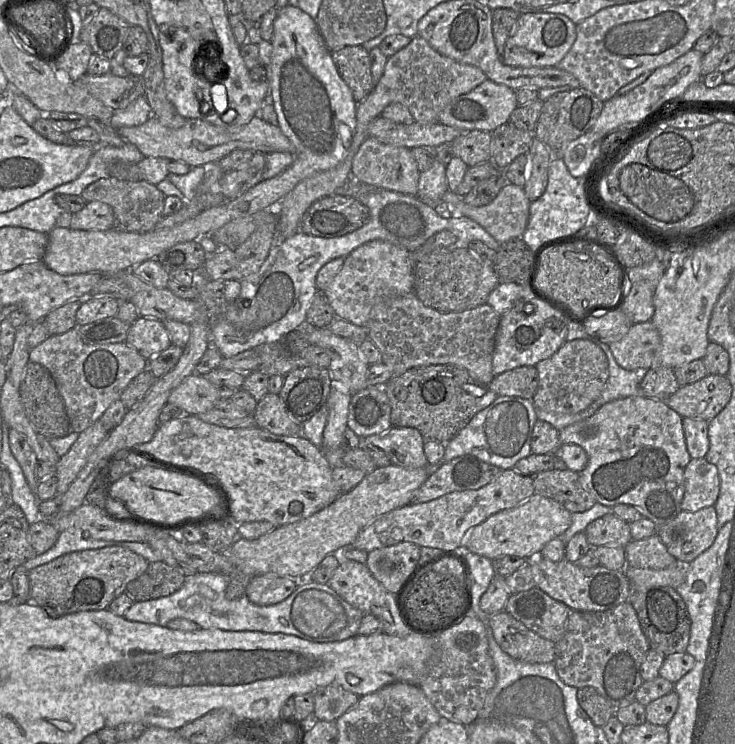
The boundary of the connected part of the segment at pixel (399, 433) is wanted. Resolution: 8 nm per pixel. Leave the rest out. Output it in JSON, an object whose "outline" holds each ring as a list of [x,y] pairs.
{"outline":[[[392,426],[384,433],[360,438],[360,447],[375,446],[388,455],[392,465],[405,468],[428,466],[424,443],[422,434],[412,427]]]}

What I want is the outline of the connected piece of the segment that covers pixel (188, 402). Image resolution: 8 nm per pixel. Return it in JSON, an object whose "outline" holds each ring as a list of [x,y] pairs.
{"outline":[[[193,373],[170,393],[168,403],[180,407],[189,415],[198,415],[211,410],[220,400],[218,388],[203,375]]]}

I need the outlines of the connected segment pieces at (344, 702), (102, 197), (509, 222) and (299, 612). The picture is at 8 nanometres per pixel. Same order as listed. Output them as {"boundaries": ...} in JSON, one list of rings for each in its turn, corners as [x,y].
{"boundaries":[[[[330,684],[313,693],[314,715],[318,720],[336,721],[342,714],[353,707],[360,699],[338,684]]],[[[115,177],[102,178],[84,189],[80,195],[86,202],[99,201],[110,205],[114,212],[115,230],[146,233],[155,229],[161,220],[166,196],[156,185],[145,180],[128,181]]],[[[506,182],[496,198],[489,204],[476,207],[465,202],[464,196],[457,192],[447,190],[442,198],[442,202],[447,203],[455,215],[468,217],[480,224],[499,243],[506,243],[512,239],[522,238],[530,216],[531,201],[526,196],[524,188]]],[[[195,573],[186,576],[182,587],[169,596],[134,602],[123,617],[128,621],[162,627],[175,618],[184,618],[195,622],[202,629],[283,633],[310,642],[328,643],[357,635],[361,620],[365,616],[328,584],[320,584],[310,579],[298,581],[297,588],[287,599],[269,606],[255,605],[247,596],[235,600],[227,599],[225,593],[228,584],[229,577],[223,574]]]]}

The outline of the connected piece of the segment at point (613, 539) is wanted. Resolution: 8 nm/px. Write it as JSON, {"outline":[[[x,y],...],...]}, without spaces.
{"outline":[[[613,512],[591,522],[584,531],[592,548],[616,546],[625,548],[632,540],[630,523]]]}

